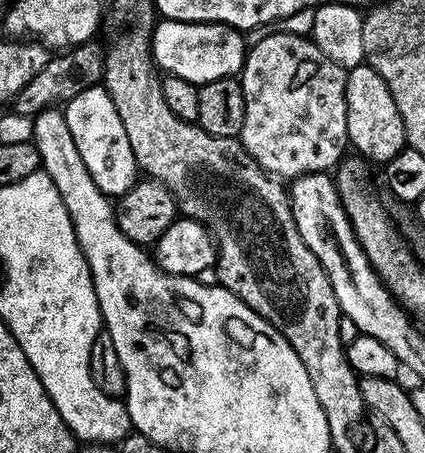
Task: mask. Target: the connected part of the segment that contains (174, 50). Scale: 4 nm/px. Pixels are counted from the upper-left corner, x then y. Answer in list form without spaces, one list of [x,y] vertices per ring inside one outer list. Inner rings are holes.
[[[162,19],[159,22],[150,33],[152,58],[159,70],[196,87],[237,76],[243,70],[246,42],[237,28],[222,23],[182,22],[179,19]]]

